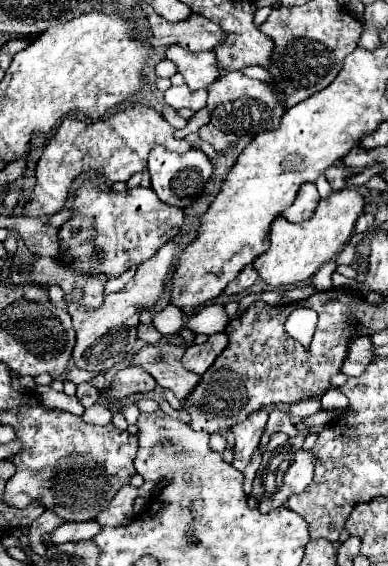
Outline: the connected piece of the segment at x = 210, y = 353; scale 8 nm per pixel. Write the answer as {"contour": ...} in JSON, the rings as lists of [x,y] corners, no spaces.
{"contour":[[[225,333],[214,334],[205,344],[187,348],[181,360],[182,364],[191,372],[203,374],[213,364],[213,360],[225,350],[227,344],[229,344],[229,338]]]}

